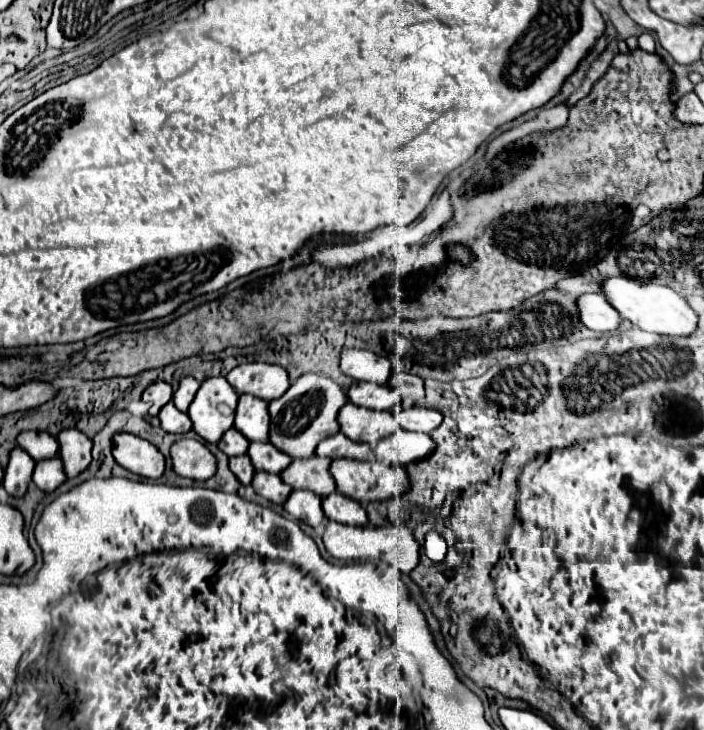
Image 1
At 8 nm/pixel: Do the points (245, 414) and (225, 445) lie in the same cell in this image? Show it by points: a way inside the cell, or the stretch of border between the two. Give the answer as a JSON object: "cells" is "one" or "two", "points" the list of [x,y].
{"cells":"two","points":[[233,426],[238,431],[240,431],[240,433],[242,433],[242,435],[244,435],[244,437],[248,439],[248,441],[251,442]]}

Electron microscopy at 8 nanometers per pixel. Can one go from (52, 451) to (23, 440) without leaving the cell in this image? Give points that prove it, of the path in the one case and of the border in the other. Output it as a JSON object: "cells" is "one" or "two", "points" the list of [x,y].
{"cells":"one","points":[[38,446]]}

